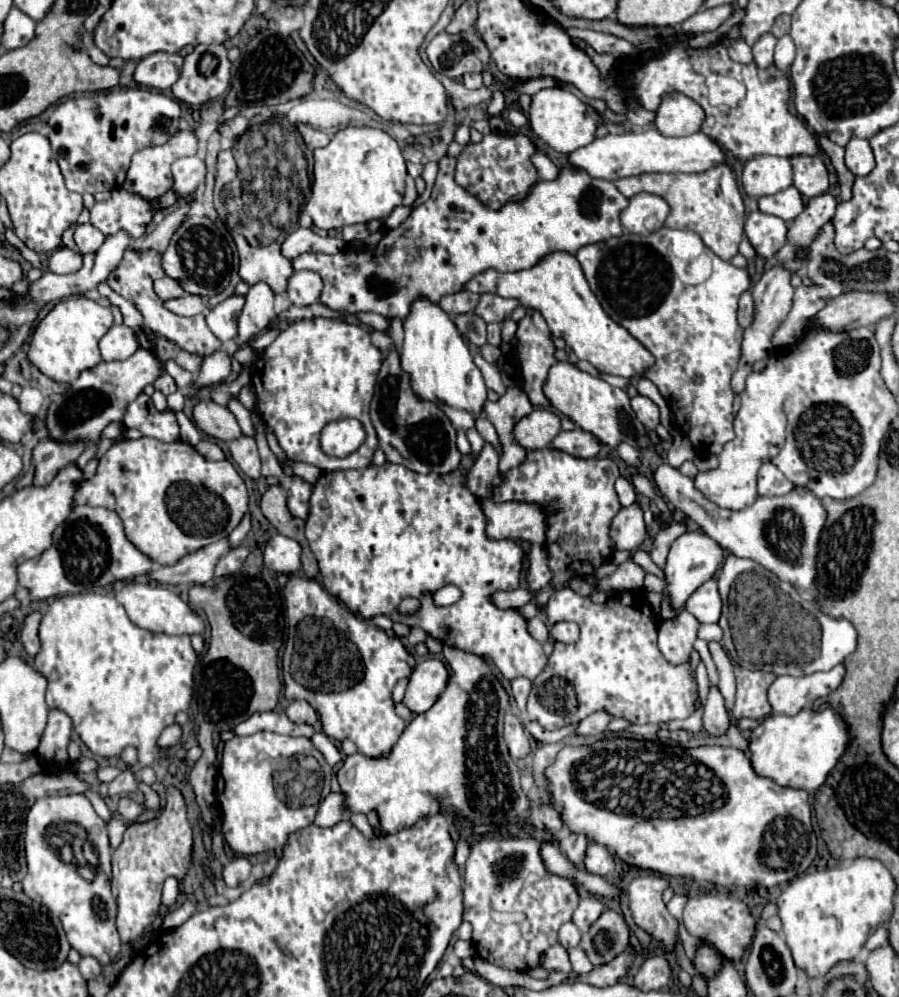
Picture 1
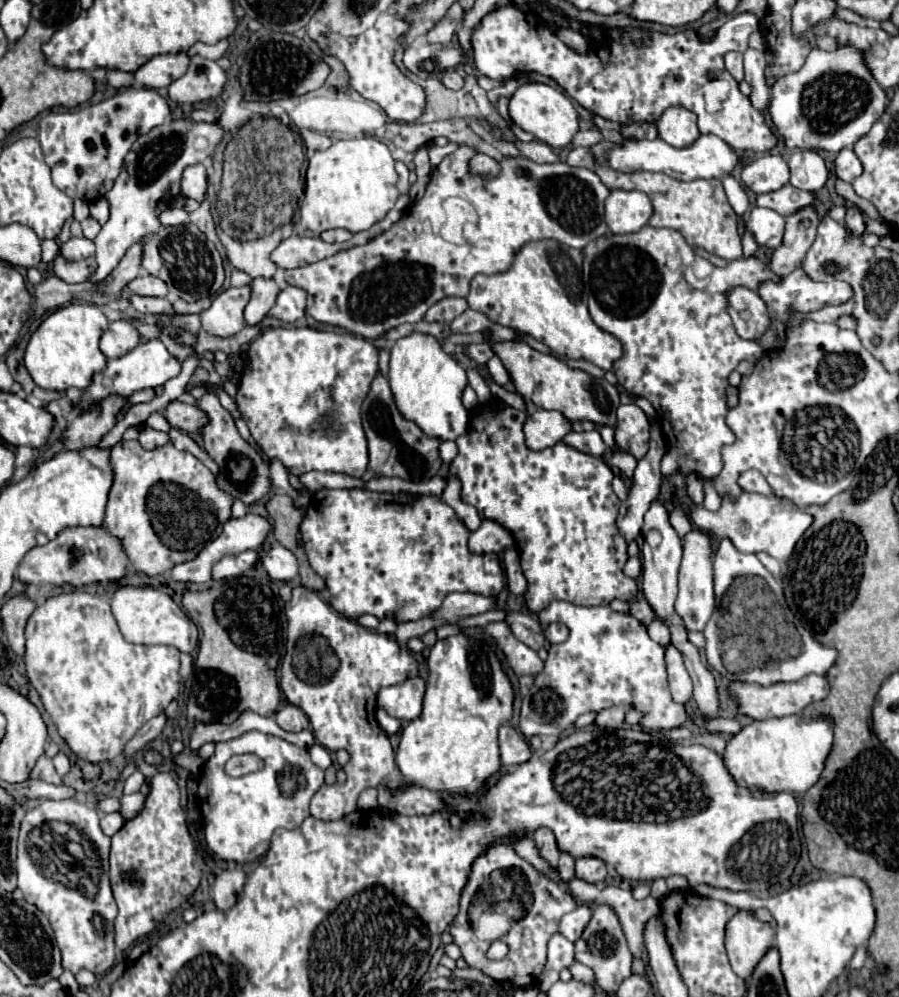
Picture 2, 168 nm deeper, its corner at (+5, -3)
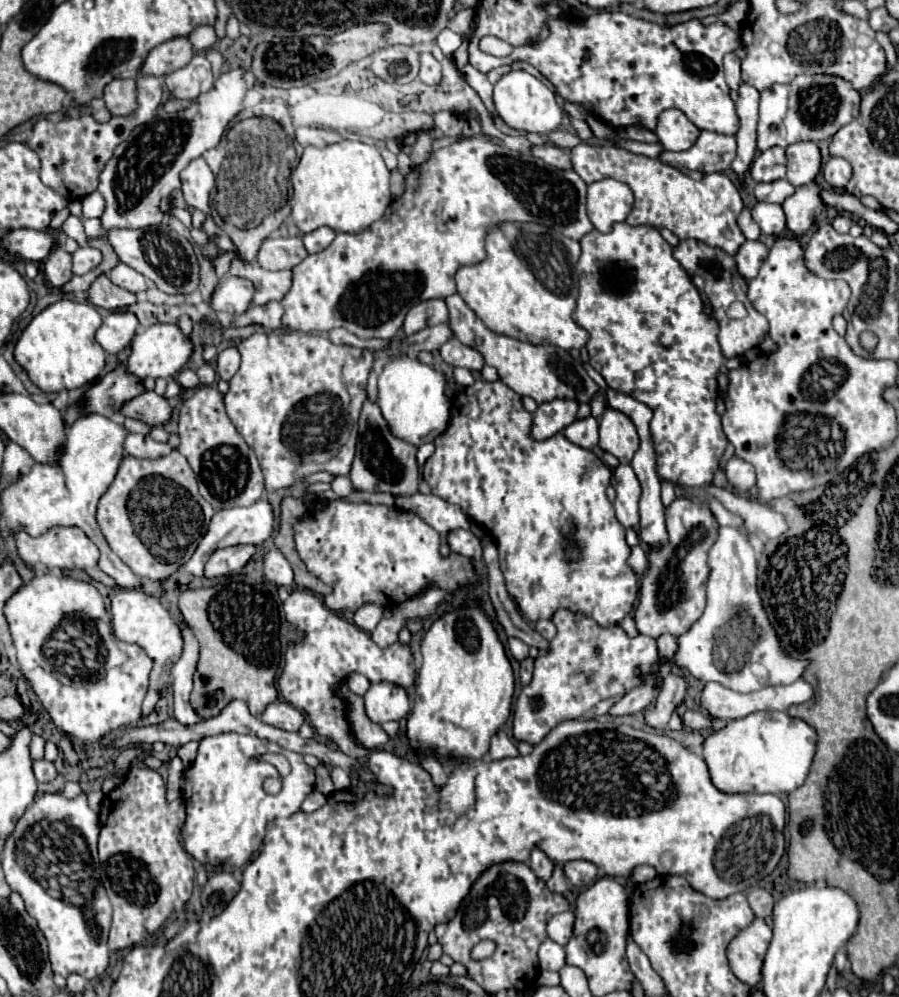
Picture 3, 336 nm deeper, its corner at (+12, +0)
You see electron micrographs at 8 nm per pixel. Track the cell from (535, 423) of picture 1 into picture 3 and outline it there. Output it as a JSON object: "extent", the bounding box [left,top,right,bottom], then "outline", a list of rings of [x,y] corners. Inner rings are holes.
{"extent":[530,400,578,440],"outline":[[[552,400],[540,404],[532,414],[530,436],[534,440],[546,440],[576,420],[578,402],[574,400]]]}

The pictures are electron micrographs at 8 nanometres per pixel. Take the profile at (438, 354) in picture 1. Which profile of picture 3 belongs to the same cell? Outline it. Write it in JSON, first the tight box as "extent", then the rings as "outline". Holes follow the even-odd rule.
{"extent":[378,354,450,446],"outline":[[[400,354],[390,358],[378,376],[378,406],[384,418],[390,424],[394,436],[422,446],[432,442],[446,430],[450,422],[450,398],[446,396],[446,376],[444,372],[432,368],[430,364],[420,362],[418,358],[410,358],[408,354]]]}

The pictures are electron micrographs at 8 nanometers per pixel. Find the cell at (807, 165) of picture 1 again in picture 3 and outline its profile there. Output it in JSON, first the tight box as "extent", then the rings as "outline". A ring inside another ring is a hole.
{"extent":[786,142,820,186],"outline":[[[796,142],[786,148],[788,182],[792,186],[806,186],[816,180],[820,172],[820,150],[814,142]]]}

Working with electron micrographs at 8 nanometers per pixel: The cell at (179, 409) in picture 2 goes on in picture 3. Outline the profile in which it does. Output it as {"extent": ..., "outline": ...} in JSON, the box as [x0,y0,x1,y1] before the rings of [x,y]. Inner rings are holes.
{"extent":[122,392,172,426],"outline":[[[144,392],[134,400],[126,402],[122,406],[122,414],[142,420],[150,426],[160,426],[172,418],[172,406],[164,396],[158,396],[156,392]]]}

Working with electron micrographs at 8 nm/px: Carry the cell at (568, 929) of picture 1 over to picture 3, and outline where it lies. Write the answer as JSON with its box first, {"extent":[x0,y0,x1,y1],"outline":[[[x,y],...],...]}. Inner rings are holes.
{"extent":[538,938,566,972],"outline":[[[546,938],[540,944],[538,960],[540,960],[540,968],[542,970],[556,970],[558,972],[566,964],[566,954],[564,954],[562,946],[558,946],[554,940]]]}

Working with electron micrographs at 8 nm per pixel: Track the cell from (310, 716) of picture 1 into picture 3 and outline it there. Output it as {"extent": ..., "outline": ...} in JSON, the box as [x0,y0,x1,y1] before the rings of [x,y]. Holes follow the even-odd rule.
{"extent":[262,700,304,732],"outline":[[[276,700],[266,706],[266,710],[262,712],[262,720],[270,726],[276,726],[288,732],[298,732],[298,728],[304,724],[304,714],[292,704]]]}

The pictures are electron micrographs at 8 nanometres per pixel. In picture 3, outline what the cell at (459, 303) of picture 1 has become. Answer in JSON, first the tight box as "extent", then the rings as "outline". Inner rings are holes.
{"extent":[404,298,448,336],"outline":[[[436,298],[436,300],[426,300],[426,302],[420,302],[416,306],[410,308],[410,312],[406,314],[406,320],[404,320],[404,332],[410,336],[410,334],[416,334],[418,330],[424,330],[428,326],[436,326],[436,324],[442,324],[442,322],[448,322],[448,306],[444,300]]]}

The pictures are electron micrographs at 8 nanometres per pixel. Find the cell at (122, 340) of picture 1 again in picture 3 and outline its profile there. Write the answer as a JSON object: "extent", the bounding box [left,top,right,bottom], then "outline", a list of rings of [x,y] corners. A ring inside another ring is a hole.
{"extent":[96,312,138,354],"outline":[[[112,312],[98,328],[96,340],[108,354],[118,354],[130,344],[136,328],[138,318],[132,312]]]}

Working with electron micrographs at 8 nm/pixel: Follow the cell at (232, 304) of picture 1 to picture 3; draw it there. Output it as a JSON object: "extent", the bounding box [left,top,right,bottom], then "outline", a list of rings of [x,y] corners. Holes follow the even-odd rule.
{"extent":[210,276,254,316],"outline":[[[230,276],[216,286],[210,306],[216,312],[228,312],[232,316],[238,316],[248,310],[252,294],[254,294],[254,286],[250,280],[240,276]]]}

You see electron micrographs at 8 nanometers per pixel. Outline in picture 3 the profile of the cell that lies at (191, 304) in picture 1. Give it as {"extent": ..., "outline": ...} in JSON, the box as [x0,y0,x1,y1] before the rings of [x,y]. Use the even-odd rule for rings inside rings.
{"extent":[88,276,138,310],"outline":[[[98,276],[94,280],[94,284],[90,286],[88,290],[88,300],[94,304],[94,306],[102,306],[102,308],[108,308],[108,310],[120,310],[120,308],[128,308],[132,306],[134,302],[138,302],[136,294],[116,286],[110,282],[108,276]]]}

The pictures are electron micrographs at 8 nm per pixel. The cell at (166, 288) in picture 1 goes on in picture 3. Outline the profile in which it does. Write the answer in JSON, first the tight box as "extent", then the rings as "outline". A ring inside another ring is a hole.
{"extent":[108,262,148,292],"outline":[[[120,262],[116,268],[110,270],[108,278],[110,278],[116,286],[120,286],[120,288],[124,288],[124,290],[130,290],[130,292],[146,292],[146,290],[148,290],[146,278],[144,278],[140,272],[132,270],[130,266],[122,264],[122,262]]]}

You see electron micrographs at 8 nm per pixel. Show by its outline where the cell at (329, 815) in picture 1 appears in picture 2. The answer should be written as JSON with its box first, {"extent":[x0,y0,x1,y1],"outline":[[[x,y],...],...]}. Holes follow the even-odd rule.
{"extent":[281,587,417,821],"outline":[[[295,587],[293,599],[285,605],[287,615],[287,653],[281,663],[281,689],[291,705],[297,705],[305,711],[311,721],[315,739],[319,745],[331,751],[347,749],[351,761],[343,767],[347,773],[347,783],[343,785],[323,785],[311,799],[311,815],[323,821],[341,819],[353,809],[357,809],[357,797],[367,787],[377,787],[385,777],[395,771],[395,753],[389,743],[389,737],[375,721],[375,697],[381,687],[403,683],[411,677],[417,677],[417,661],[409,649],[401,647],[393,637],[361,627],[357,621],[343,617],[331,605],[327,605],[315,591],[307,587]]]}

